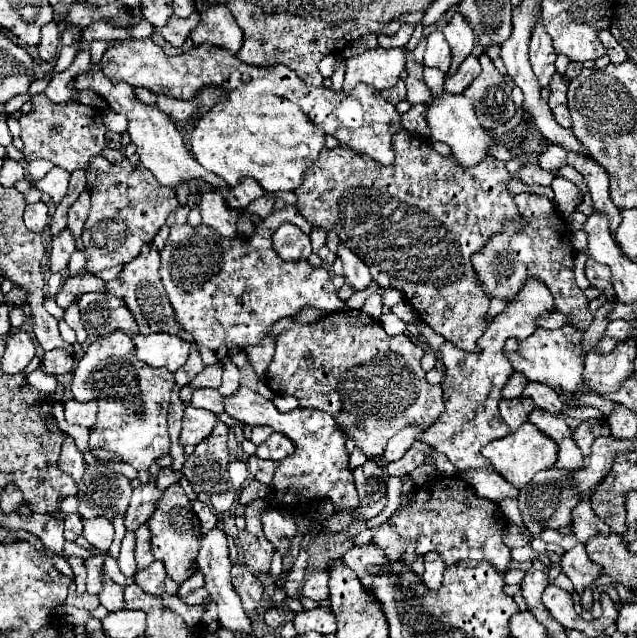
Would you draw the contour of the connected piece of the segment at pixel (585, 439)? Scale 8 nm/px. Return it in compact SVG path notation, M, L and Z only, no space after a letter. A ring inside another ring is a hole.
M589 419L589 421L581 421L581 425L573 431L573 441L577 443L577 447L581 449L583 455L589 455L593 441L601 435L605 435L605 437L611 435L607 421L605 419Z

